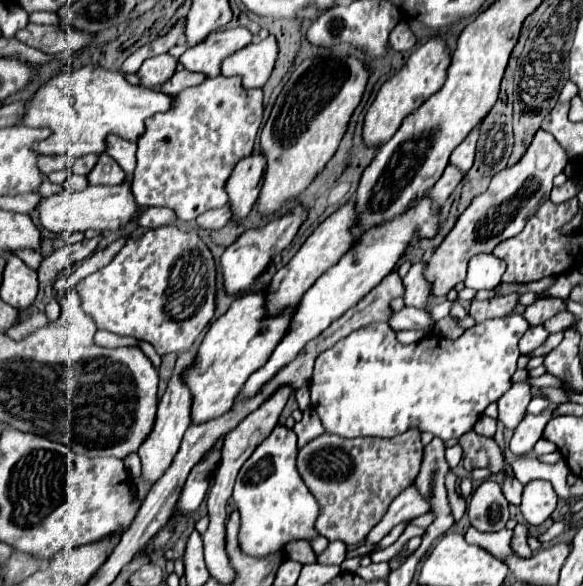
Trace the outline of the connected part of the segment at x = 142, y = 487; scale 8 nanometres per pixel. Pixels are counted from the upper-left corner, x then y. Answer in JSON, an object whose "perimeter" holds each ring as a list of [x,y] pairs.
{"perimeter":[[[194,349],[192,351],[186,351],[178,357],[176,361],[176,369],[174,369],[174,375],[166,387],[166,393],[160,398],[158,403],[158,413],[156,413],[156,421],[154,421],[154,427],[150,431],[150,437],[146,437],[146,441],[140,445],[138,449],[138,455],[142,459],[142,475],[134,479],[134,497],[138,497],[138,501],[144,501],[144,495],[150,491],[150,487],[154,485],[154,481],[158,481],[158,477],[162,477],[162,473],[166,473],[168,465],[172,463],[174,455],[178,453],[178,445],[184,437],[186,429],[191,424],[191,405],[192,397],[190,397],[190,391],[188,387],[180,381],[180,373],[194,361]]]}

